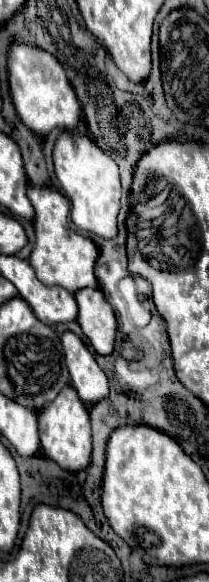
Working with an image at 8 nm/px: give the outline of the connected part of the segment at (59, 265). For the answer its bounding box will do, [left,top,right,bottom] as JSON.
[27,184,97,294]

